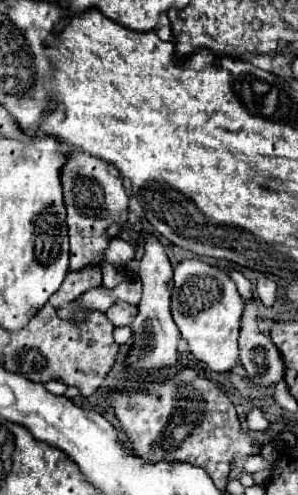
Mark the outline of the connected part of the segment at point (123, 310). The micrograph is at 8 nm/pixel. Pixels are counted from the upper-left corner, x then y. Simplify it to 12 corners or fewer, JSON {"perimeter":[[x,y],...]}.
{"perimeter":[[116,302],[108,312],[114,326],[130,326],[136,306]]}

